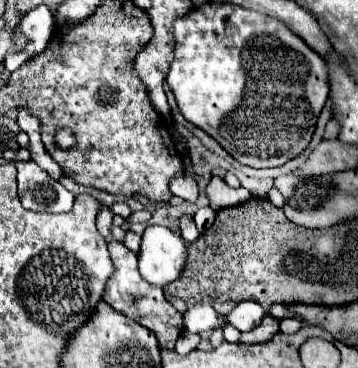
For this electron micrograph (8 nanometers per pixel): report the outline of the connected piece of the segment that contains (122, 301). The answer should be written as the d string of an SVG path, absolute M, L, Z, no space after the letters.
M103 205L103 209L97 215L97 229L107 239L109 253L111 253L111 259L113 259L113 265L115 265L115 275L107 281L103 301L109 303L115 311L119 311L119 313L135 319L139 325L143 325L149 331L153 331L157 335L159 347L163 347L163 349L175 349L175 343L177 343L177 339L179 339L179 335L183 331L183 315L179 311L175 311L175 307L165 299L161 287L149 285L139 275L139 271L137 271L137 255L131 253L123 243L117 243L115 239L111 239L111 235L109 235L111 219L113 219L113 213L111 213L109 205Z

